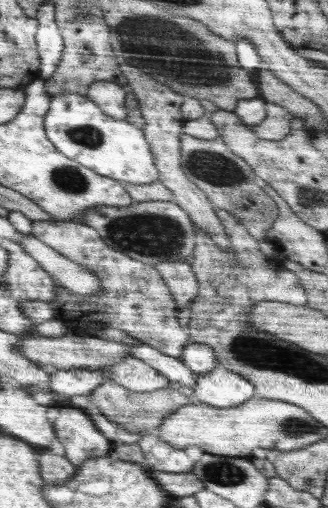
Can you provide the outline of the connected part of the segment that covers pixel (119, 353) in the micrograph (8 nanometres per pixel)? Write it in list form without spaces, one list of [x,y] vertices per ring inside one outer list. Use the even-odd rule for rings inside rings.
[[[25,335],[20,337],[18,350],[24,353],[27,359],[39,363],[43,367],[57,370],[74,370],[75,368],[98,369],[110,366],[121,361],[128,355],[129,345],[121,342],[113,342],[91,337],[79,337],[79,335],[66,335],[65,337],[44,337],[39,335]]]

